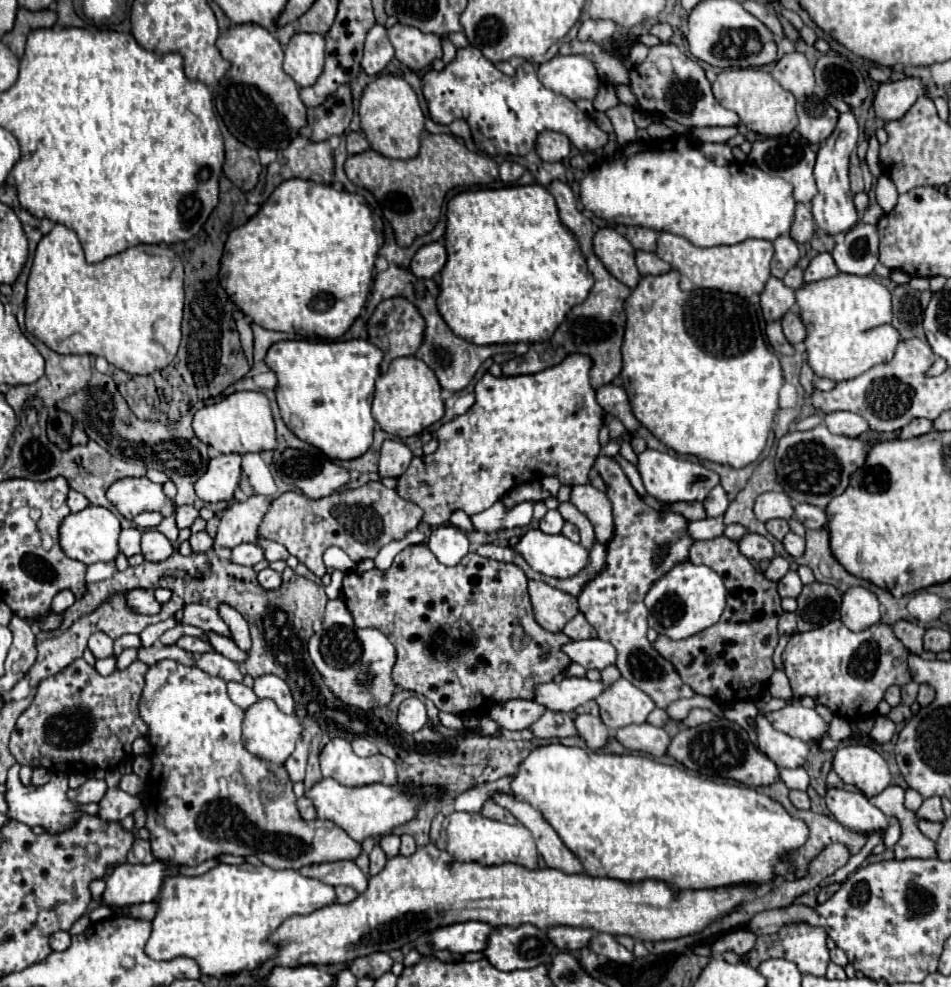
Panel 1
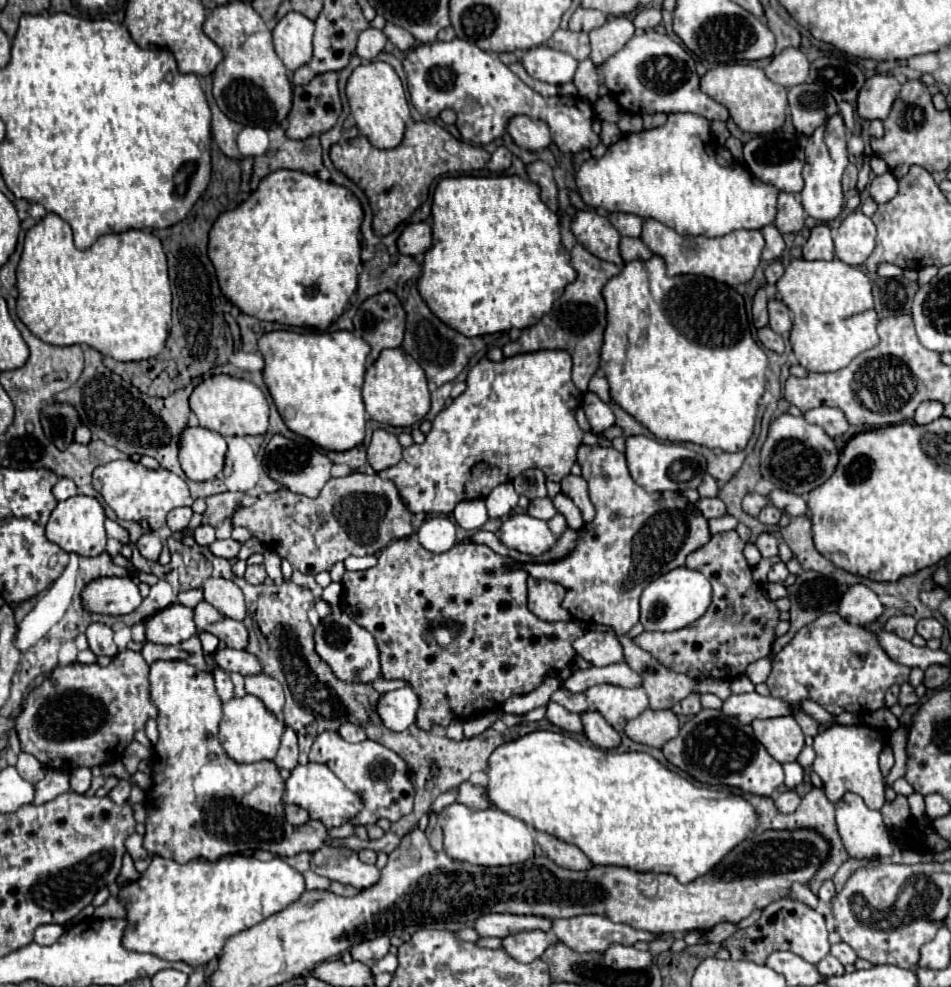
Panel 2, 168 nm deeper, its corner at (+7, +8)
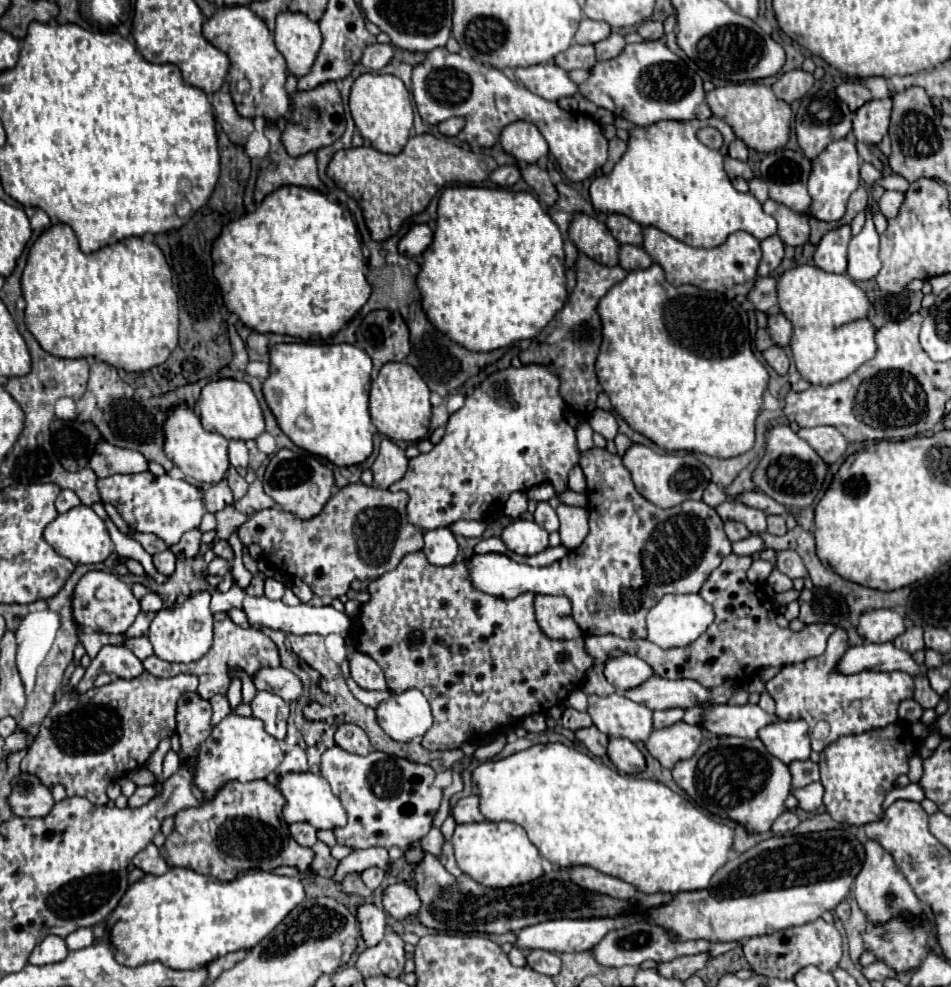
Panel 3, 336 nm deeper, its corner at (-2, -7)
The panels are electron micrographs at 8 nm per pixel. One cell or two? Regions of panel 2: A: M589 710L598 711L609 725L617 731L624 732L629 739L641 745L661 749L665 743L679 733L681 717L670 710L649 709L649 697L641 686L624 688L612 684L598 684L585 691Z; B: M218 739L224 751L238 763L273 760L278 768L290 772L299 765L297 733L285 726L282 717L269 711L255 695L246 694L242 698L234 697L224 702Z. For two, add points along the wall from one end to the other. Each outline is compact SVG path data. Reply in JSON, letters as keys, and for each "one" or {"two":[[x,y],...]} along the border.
{"A":{"two":[[648,708],[630,719],[622,727],[623,730]]},"B":{"two":[[286,726],[281,734],[280,744],[273,759]]}}

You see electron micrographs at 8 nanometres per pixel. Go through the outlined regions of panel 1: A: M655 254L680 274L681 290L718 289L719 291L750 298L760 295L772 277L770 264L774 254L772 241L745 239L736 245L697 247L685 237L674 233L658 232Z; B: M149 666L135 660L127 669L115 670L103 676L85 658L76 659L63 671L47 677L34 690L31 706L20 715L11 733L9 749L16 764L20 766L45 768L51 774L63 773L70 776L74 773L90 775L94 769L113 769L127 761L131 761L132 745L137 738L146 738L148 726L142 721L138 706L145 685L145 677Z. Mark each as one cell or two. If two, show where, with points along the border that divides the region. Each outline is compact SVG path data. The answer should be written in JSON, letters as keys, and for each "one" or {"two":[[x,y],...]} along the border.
{"A":"one","B":"one"}

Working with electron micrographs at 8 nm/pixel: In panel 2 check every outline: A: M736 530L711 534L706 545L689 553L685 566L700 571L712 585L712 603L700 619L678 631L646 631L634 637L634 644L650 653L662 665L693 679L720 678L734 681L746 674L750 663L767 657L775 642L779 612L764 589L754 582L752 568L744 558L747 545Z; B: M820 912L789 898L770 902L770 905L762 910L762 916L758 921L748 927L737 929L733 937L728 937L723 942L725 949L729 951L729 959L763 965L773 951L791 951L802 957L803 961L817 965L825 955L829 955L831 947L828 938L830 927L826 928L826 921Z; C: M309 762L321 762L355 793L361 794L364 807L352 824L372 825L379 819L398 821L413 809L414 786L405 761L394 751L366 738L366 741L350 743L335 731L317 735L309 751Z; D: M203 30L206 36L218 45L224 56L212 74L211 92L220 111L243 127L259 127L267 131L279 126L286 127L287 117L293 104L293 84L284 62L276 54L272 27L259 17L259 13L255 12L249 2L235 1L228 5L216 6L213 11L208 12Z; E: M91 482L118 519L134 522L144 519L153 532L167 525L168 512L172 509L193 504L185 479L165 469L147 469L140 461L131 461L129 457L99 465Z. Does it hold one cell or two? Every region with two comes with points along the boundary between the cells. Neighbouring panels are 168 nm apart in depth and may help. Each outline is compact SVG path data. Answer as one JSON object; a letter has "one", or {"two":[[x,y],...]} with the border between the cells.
{"A":"one","B":"one","C":"one","D":"one","E":"one"}

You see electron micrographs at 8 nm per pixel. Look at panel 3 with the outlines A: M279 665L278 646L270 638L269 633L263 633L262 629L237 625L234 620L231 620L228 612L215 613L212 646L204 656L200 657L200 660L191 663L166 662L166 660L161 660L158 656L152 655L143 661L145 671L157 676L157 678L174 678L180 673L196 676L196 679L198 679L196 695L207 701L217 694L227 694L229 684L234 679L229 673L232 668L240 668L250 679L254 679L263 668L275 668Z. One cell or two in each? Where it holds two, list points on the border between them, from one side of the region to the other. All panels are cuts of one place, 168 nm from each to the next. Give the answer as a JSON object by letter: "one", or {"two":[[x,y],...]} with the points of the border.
{"A":"one"}

